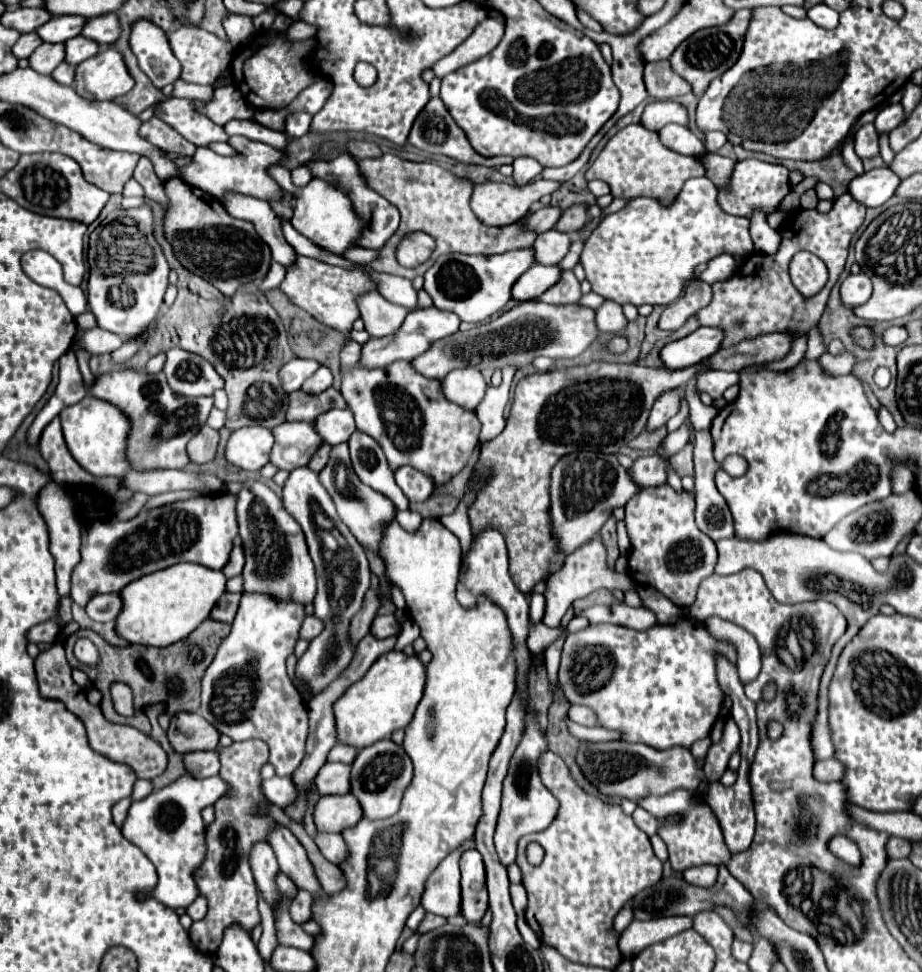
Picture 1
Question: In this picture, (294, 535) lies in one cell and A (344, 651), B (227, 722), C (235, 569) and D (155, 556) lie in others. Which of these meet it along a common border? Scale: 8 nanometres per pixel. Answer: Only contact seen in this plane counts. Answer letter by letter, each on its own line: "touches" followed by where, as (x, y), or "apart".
A: touches (306, 544)
B: touches (275, 597)
C: touches (243, 553)
D: touches (236, 516)

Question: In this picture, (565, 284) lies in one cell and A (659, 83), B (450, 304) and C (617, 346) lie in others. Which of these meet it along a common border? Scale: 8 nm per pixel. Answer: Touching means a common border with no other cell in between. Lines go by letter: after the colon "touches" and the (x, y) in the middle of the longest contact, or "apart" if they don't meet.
A: apart
B: apart
C: apart

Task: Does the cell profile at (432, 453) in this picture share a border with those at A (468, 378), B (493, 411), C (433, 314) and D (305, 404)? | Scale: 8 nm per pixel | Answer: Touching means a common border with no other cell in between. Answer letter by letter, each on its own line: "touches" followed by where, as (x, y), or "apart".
A: touches (454, 402)
B: touches (480, 426)
C: touches (379, 366)
D: touches (343, 397)

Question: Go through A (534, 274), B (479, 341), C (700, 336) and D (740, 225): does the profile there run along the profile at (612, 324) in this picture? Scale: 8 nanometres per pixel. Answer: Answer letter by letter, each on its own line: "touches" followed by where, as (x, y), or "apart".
A: apart
B: touches (595, 321)
C: apart
D: touches (613, 300)

